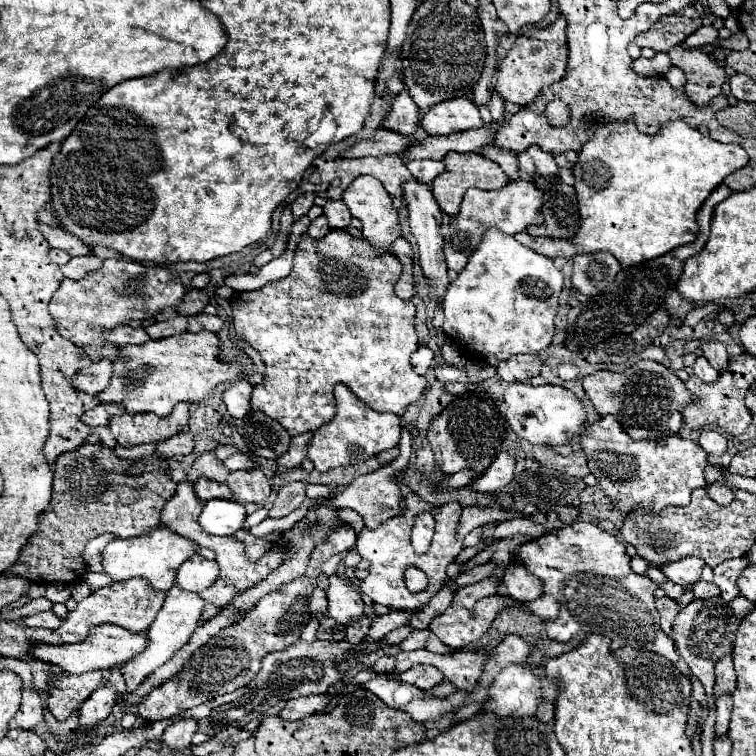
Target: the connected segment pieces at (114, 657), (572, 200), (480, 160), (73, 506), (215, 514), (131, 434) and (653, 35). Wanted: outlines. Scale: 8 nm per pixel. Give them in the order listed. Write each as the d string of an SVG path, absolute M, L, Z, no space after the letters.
M100 625L96 629L90 631L88 639L80 641L80 643L72 643L72 645L38 645L34 647L34 657L48 661L52 665L62 667L68 673L88 673L94 669L100 669L104 673L108 673L112 667L122 667L126 665L132 657L136 657L138 653L142 653L142 649L146 649L148 645L148 637L146 631L140 633L130 633L128 629L122 629L118 625Z
M534 175L534 185L544 193L544 203L550 211L544 211L544 223L532 225L526 231L530 235L548 237L572 237L580 227L580 213L574 187L560 181L560 177Z
M450 153L444 159L444 165L446 165L444 173L440 173L440 177L436 177L432 183L432 193L434 193L434 199L438 201L442 213L446 213L450 217L458 215L466 189L476 187L476 189L484 189L484 191L494 191L494 189L502 189L508 183L508 175L500 169L500 165L482 157L480 153Z
M82 445L76 451L62 453L54 463L54 489L52 501L46 511L38 515L38 529L30 535L28 543L22 547L18 561L4 571L4 575L26 577L34 583L78 583L86 573L86 563L82 551L86 543L102 533L114 533L116 537L140 537L146 535L154 525L160 523L160 509L168 497L172 497L176 483L170 479L168 469L160 469L158 461L152 461L152 471L142 477L126 477L124 471L130 467L128 459L118 459L112 449L104 445Z
M210 499L204 503L198 517L200 527L210 535L232 535L242 527L246 509L232 499Z
M178 403L172 415L158 417L154 413L124 413L112 417L108 427L116 441L122 447L140 445L140 443L158 443L176 435L182 427L188 425L188 403Z
M690 5L676 15L658 19L646 33L640 33L636 37L636 45L650 47L654 51L670 51L700 27L702 27L702 17L698 15L698 9Z

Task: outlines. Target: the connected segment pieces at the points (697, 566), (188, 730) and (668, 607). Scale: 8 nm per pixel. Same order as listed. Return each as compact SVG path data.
M686 557L682 561L672 561L666 565L658 565L658 569L674 583L678 585L692 585L694 581L700 579L704 561L700 557Z
M182 719L170 727L166 727L162 735L162 743L170 749L186 749L190 747L190 739L196 733L196 721L194 719Z
M662 597L656 601L656 609L660 613L660 625L662 625L664 633L672 633L674 617L678 615L678 603L670 597Z

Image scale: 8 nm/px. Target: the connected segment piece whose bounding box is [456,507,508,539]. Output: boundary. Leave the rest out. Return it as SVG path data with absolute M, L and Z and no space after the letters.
M466 507L466 509L462 509L462 517L458 521L456 537L464 539L474 527L480 527L480 525L486 525L486 523L492 523L492 521L504 521L506 517L508 515L500 507L494 507L494 509Z

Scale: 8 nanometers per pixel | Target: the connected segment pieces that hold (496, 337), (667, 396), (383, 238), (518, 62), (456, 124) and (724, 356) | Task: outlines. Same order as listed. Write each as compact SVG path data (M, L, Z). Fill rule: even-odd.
M490 229L446 291L442 329L466 357L496 367L512 355L538 353L552 341L560 291L562 271L552 259Z
M638 361L622 373L596 371L584 377L584 391L600 415L614 415L634 441L660 441L682 429L686 405L696 405L686 385L658 361Z
M356 177L352 181L352 185L344 191L342 201L348 205L352 217L362 221L362 235L364 239L378 251L378 253L386 253L390 251L390 245L396 241L398 233L400 233L400 223L398 223L398 213L392 207L392 197L386 193L384 185L376 179L376 177Z
M562 17L556 19L554 25L546 29L534 29L522 33L508 55L502 61L502 67L498 71L498 83L496 91L502 95L502 99L516 103L516 105L526 105L530 103L546 85L552 85L554 81L562 79L562 73L566 71L566 61L568 61L568 45L566 45L566 21Z
M466 97L432 105L422 117L422 127L428 131L428 135L450 135L454 131L476 129L482 125L484 123L478 113L478 107Z
M710 341L710 343L704 343L702 345L702 351L704 351L704 357L708 359L708 363L718 371L718 373L724 373L728 369L728 363L730 363L730 357L724 349L722 343L718 341Z

